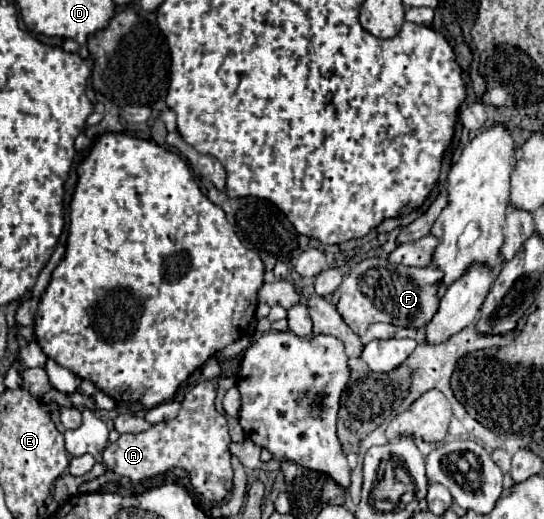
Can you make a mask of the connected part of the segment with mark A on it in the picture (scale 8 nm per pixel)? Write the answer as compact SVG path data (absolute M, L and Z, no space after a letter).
M201 383L195 385L183 399L181 411L175 419L153 425L145 433L125 433L115 443L109 443L103 451L103 465L133 481L151 479L169 469L181 467L189 473L195 493L207 501L223 501L233 487L233 469L229 453L229 431L227 417L215 409L215 387Z

